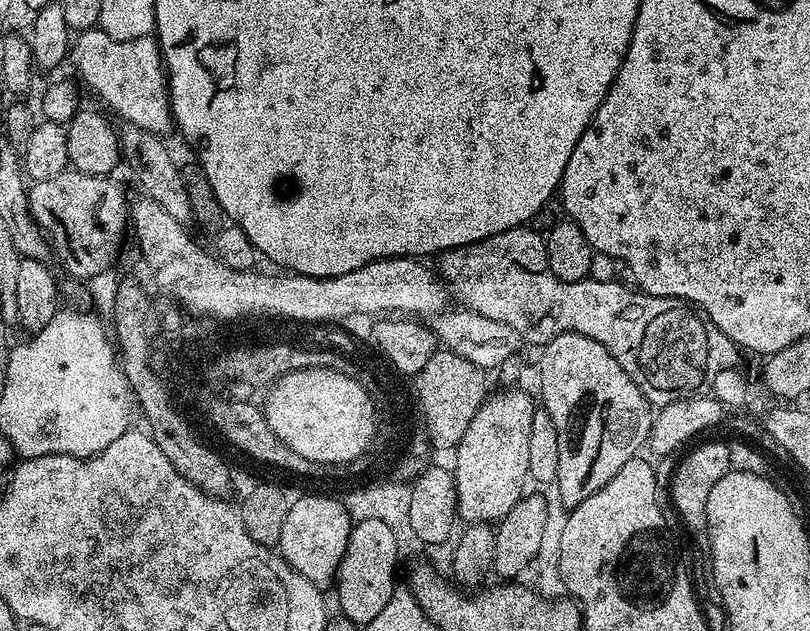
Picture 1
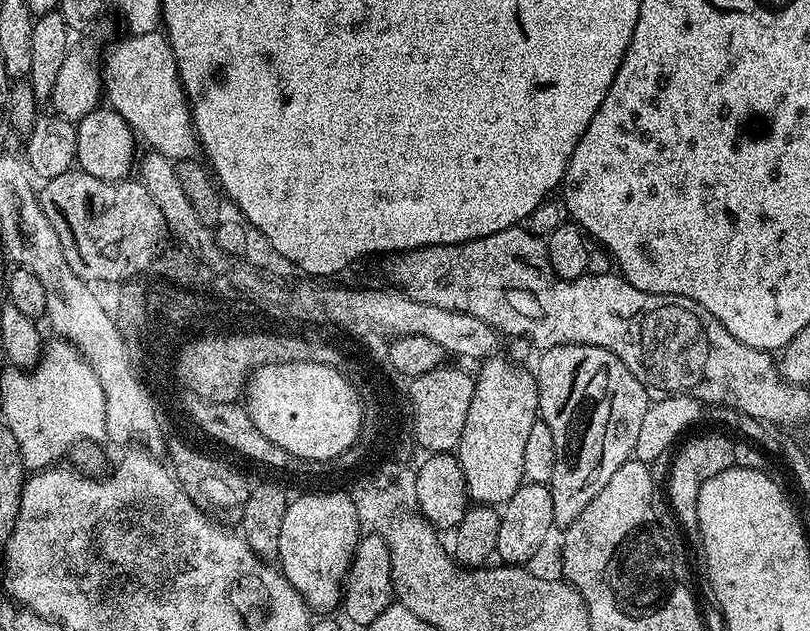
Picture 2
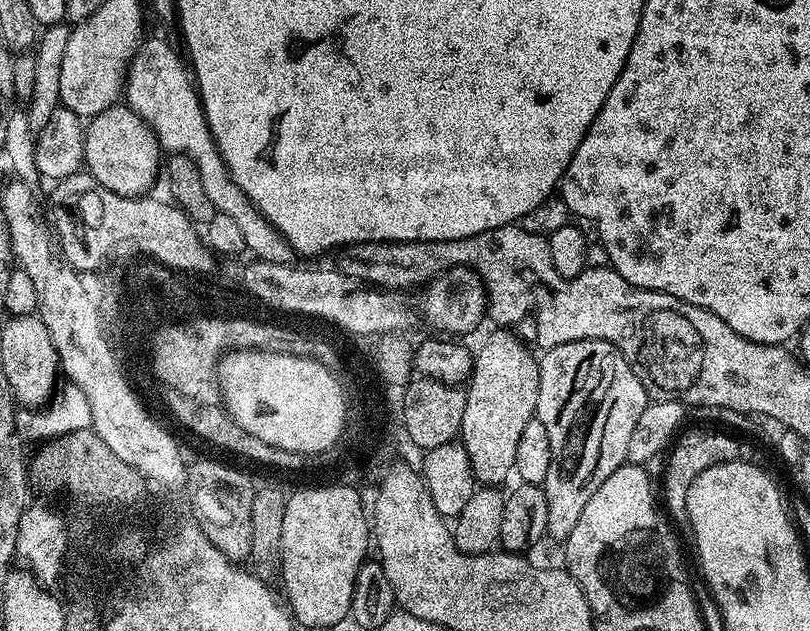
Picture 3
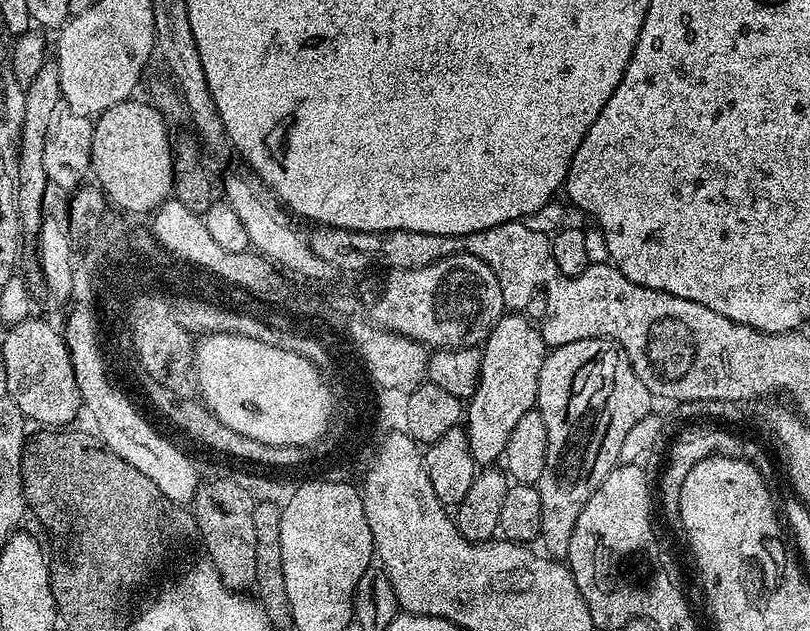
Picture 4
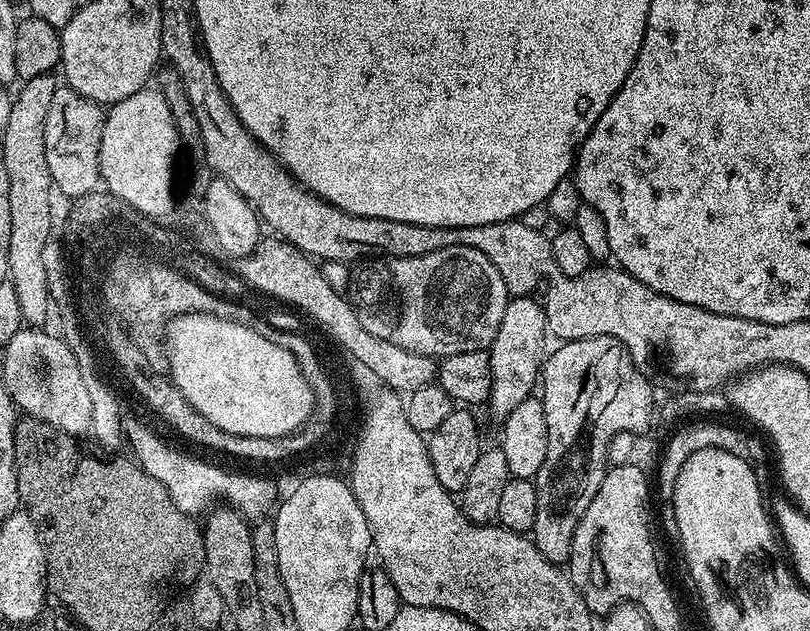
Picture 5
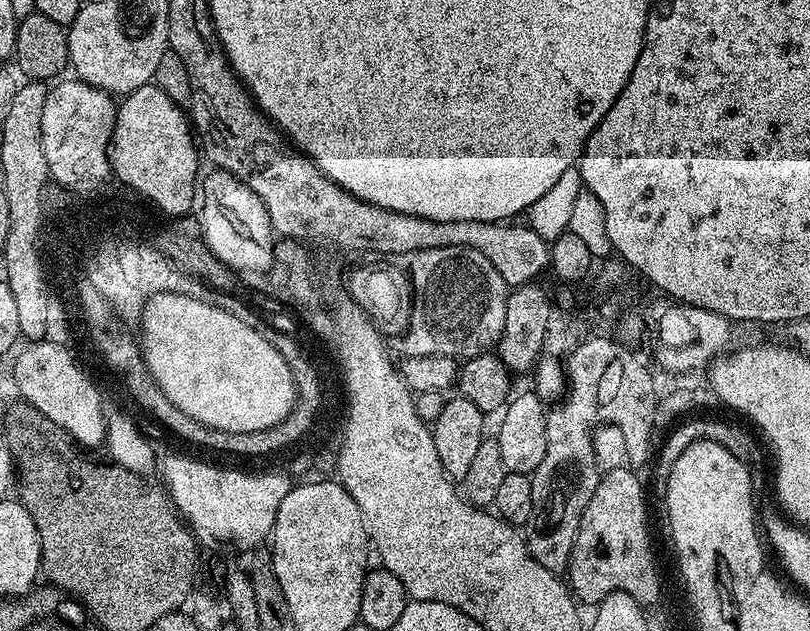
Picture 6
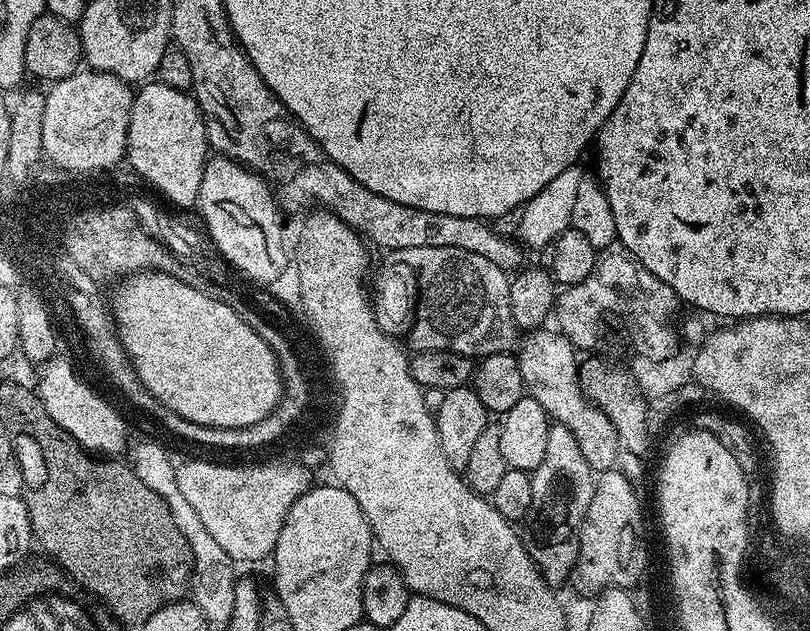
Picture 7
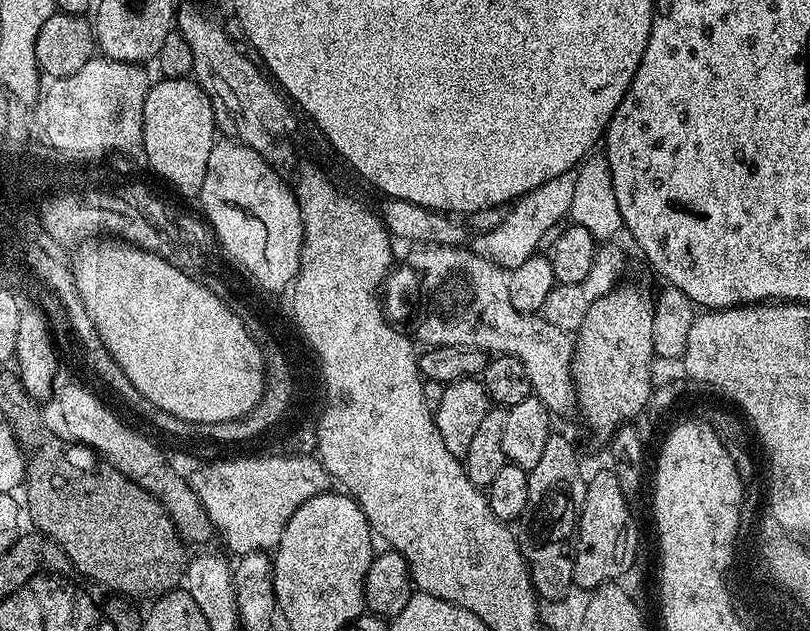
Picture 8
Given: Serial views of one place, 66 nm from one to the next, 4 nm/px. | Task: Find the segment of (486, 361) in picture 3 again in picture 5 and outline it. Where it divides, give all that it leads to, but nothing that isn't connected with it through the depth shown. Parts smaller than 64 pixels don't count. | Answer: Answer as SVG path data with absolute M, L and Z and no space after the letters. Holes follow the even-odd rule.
M535 295L514 296L508 301L498 334L487 350L490 358L492 389L488 395L487 407L497 418L508 416L518 402L533 395L535 386L542 376L546 359L544 339L549 339L548 318L544 314L543 303Z

